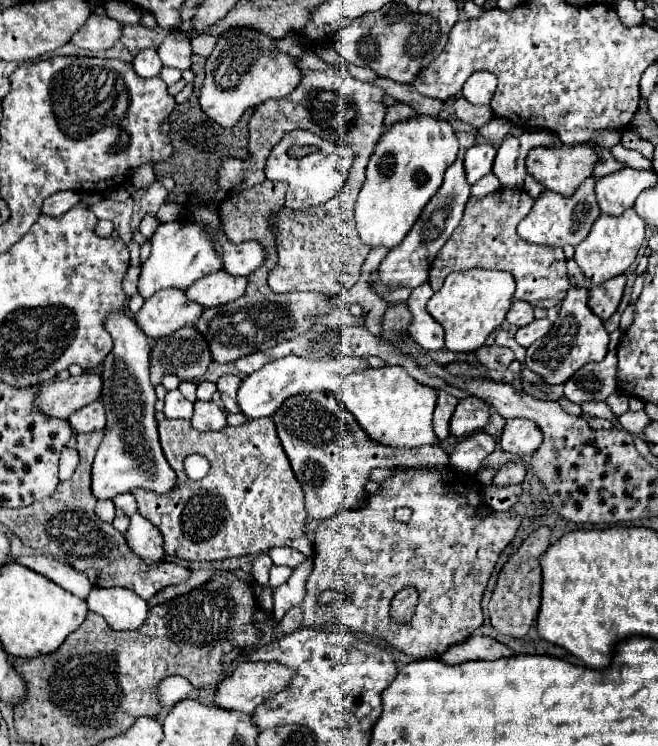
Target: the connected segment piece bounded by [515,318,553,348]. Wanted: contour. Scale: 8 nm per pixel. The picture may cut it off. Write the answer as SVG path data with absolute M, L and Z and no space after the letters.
M543 318L543 320L533 320L531 324L521 326L515 338L517 338L517 342L519 342L521 346L525 346L525 348L527 348L527 346L529 346L529 344L533 344L535 340L543 338L551 328L553 328L553 322L549 322L547 318Z

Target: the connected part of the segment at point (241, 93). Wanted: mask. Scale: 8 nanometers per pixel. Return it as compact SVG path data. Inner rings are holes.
M237 28L219 36L215 50L207 58L199 106L215 124L231 128L249 108L255 108L269 98L289 96L299 80L301 70L295 66L295 58L277 52L269 36L261 36L261 32L253 32L249 28Z

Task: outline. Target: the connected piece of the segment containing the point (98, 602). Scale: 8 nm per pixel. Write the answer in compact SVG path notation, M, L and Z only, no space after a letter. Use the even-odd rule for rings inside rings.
M93 588L87 604L89 610L101 614L113 630L137 630L149 612L147 602L125 588Z

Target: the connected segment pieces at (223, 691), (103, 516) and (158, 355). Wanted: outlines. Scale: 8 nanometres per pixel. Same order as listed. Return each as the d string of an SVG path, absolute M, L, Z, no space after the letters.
M237 664L235 670L217 686L213 704L223 710L251 714L257 708L257 704L261 704L269 696L275 696L281 688L285 688L289 680L291 672L287 668L281 668L281 664Z
M97 502L95 514L103 522L113 522L113 518L115 518L115 506L113 506L113 502Z
M187 324L183 328L179 328L175 334L157 338L157 342L151 348L151 382L157 386L161 384L161 378L165 374L175 374L181 380L195 380L199 376L205 374L209 362L211 362L211 350L205 342L205 338L199 334L199 330L193 324Z

